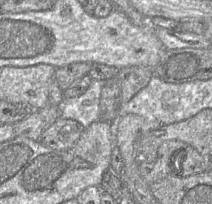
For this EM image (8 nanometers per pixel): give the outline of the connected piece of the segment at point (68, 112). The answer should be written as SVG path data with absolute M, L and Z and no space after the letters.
M92 79L87 90L80 96L67 98L58 106L65 119L76 120L84 128L100 120L100 97L104 80Z

